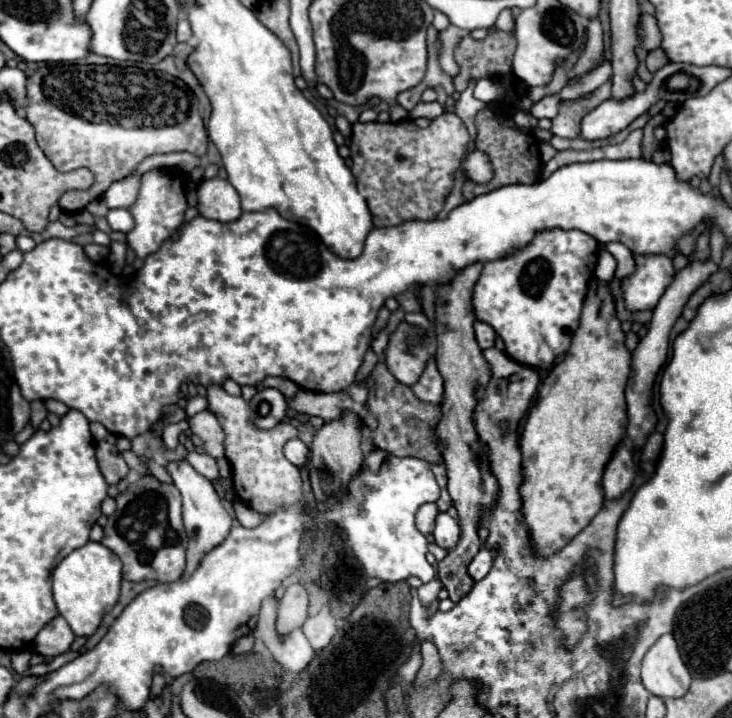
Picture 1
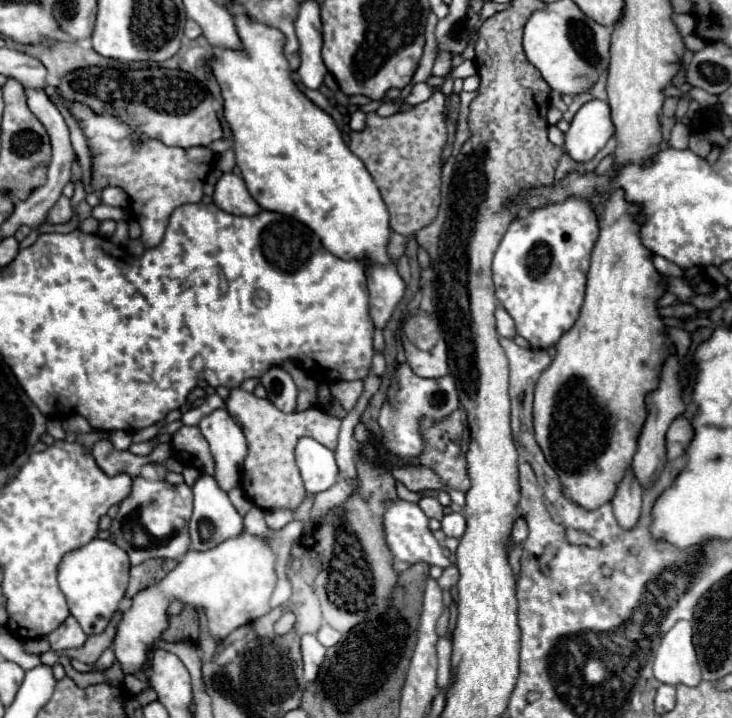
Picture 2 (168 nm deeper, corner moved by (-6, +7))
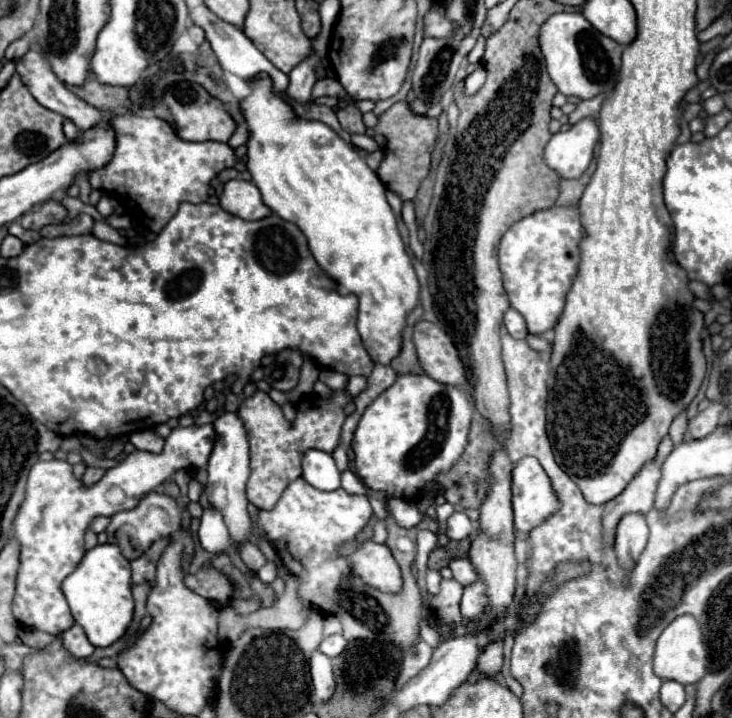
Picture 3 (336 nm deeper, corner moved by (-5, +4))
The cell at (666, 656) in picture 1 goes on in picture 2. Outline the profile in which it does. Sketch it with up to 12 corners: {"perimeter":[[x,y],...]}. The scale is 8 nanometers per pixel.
{"perimeter":[[678,621],[662,637],[652,669],[666,685],[702,681],[692,627]]}

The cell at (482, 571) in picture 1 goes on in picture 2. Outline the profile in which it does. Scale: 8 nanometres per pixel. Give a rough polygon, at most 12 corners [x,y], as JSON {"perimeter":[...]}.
{"perimeter":[[518,519],[510,533],[512,543],[520,543],[528,535],[526,521]]}

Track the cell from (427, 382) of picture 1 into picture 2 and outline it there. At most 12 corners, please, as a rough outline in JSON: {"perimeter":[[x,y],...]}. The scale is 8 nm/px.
{"perimeter":[[396,371],[396,405],[382,405],[378,425],[396,457],[418,457],[420,417],[458,409],[450,375]]}

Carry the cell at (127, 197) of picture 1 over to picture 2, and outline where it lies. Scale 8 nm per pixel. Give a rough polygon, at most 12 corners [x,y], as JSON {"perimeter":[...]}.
{"perimeter":[[108,187],[102,191],[102,203],[124,209],[128,193]]}

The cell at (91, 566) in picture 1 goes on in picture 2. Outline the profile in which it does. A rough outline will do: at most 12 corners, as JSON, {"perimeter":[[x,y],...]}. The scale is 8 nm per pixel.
{"perimeter":[[108,539],[66,553],[58,585],[86,635],[102,633],[130,561]]}

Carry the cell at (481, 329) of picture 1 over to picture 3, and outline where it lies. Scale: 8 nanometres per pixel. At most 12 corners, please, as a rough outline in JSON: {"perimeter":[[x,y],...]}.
{"perimeter":[[512,308],[503,318],[513,338],[529,334],[525,318]]}

